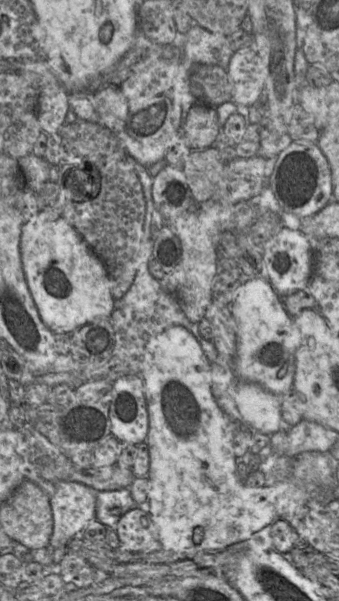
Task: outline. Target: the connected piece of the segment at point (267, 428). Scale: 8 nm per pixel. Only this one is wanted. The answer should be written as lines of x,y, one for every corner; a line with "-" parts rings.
237,379
235,402
243,420
258,432
271,436
282,428
280,397
262,386

